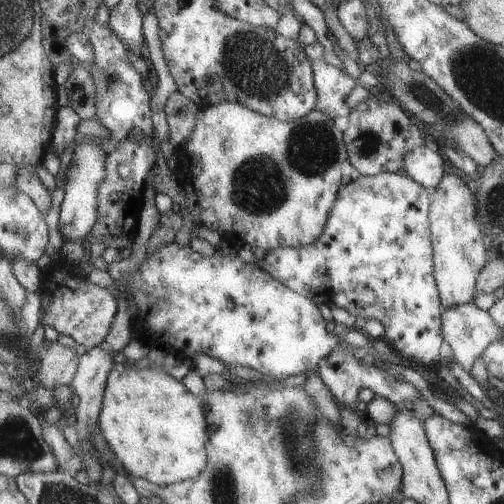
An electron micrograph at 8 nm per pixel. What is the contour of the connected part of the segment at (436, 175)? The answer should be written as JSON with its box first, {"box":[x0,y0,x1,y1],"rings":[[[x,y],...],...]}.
{"box":[405,145,446,188],"rings":[[[425,145],[408,152],[405,157],[405,174],[424,187],[436,188],[445,173],[446,157],[433,145]]]}

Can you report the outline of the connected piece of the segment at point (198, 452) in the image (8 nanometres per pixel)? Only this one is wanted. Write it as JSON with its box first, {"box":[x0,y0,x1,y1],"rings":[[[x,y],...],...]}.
{"box":[99,359,209,485],"rings":[[[119,359],[108,378],[99,428],[133,477],[173,485],[194,479],[206,469],[209,430],[205,406],[181,380],[161,369]]]}

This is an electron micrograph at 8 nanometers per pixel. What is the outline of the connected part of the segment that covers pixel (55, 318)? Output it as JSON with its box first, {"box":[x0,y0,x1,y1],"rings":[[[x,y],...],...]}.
{"box":[38,252,118,350],"rings":[[[58,252],[58,257],[48,265],[39,268],[40,281],[38,292],[50,295],[50,303],[42,314],[42,326],[55,327],[60,334],[70,336],[87,350],[101,346],[110,333],[113,321],[118,316],[118,299],[110,288],[101,288],[90,282],[87,275],[81,276],[73,272],[75,265],[69,263]]]}

